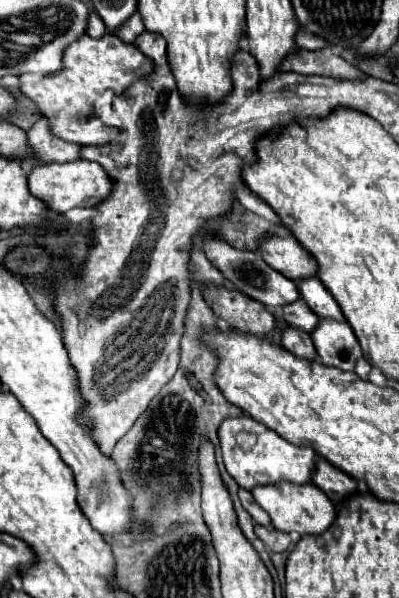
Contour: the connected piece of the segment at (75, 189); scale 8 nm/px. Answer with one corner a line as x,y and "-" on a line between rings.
77,159
71,163
47,163
31,169
29,189
35,197
43,199
51,211
63,215
73,207
97,207
103,199
107,199
113,189
113,181
99,163

